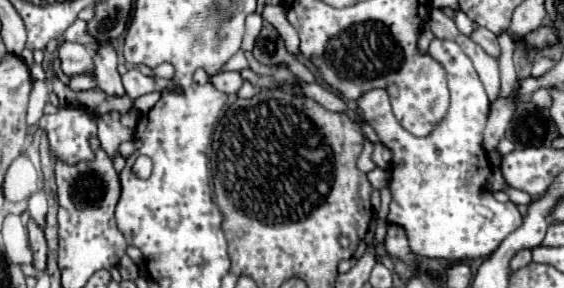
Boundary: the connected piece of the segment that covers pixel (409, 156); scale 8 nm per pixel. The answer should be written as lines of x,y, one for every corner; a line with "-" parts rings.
433,40
429,46
429,54
439,60
447,72
449,80
449,92
451,92
451,104
447,110
447,116
435,126
435,130
429,136
417,138
409,134
395,118
389,96
383,90
367,92
367,96
361,96
357,100
357,106
363,110
365,120
375,128
379,140
393,152
391,162
391,212
389,222
399,224
405,228
409,246
417,256
425,258
443,258
449,262
459,262
465,258
485,258
497,250
497,246
521,224
521,212
513,202
497,202
491,192
485,190
485,180
491,172
487,154
481,146
481,132
487,122
489,114
489,100
483,90
483,84
471,64
471,60
465,56
465,52
459,48
457,42
451,40

